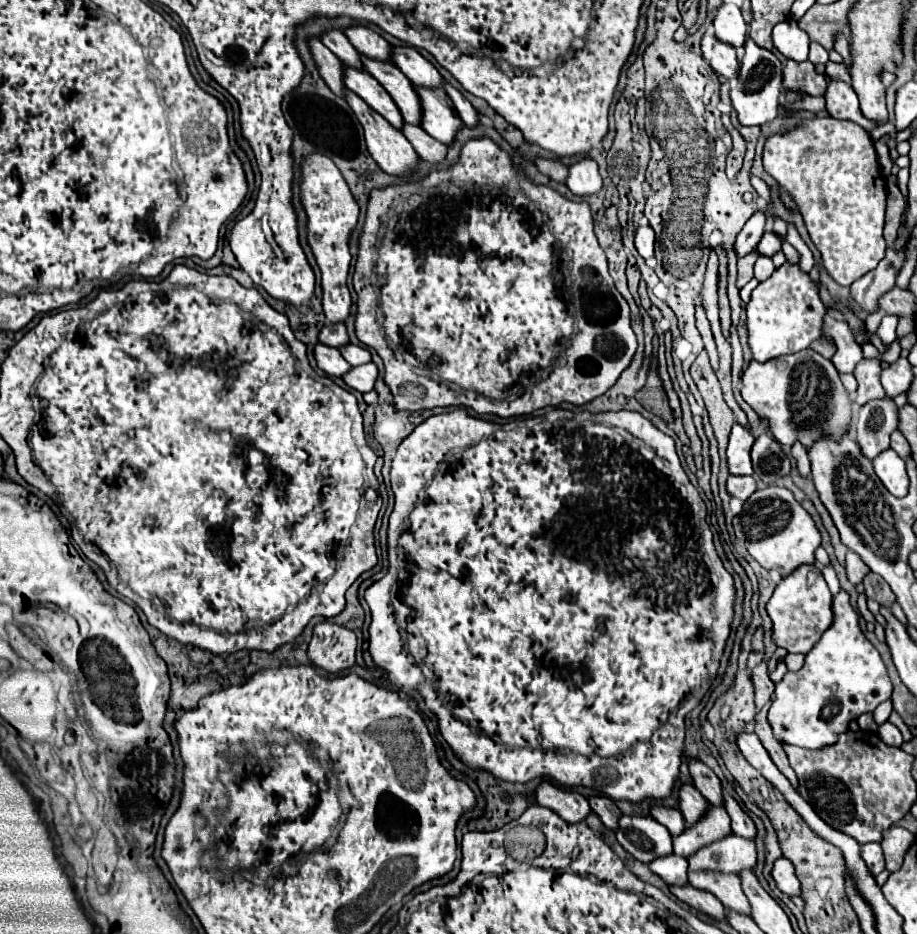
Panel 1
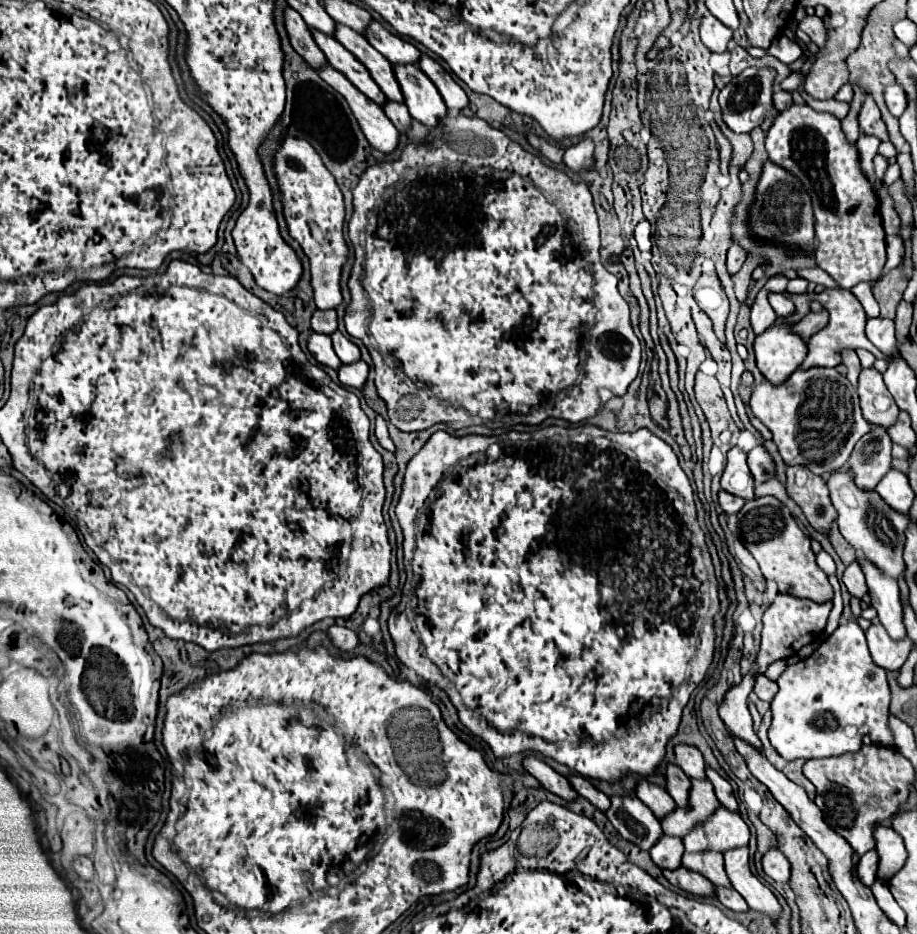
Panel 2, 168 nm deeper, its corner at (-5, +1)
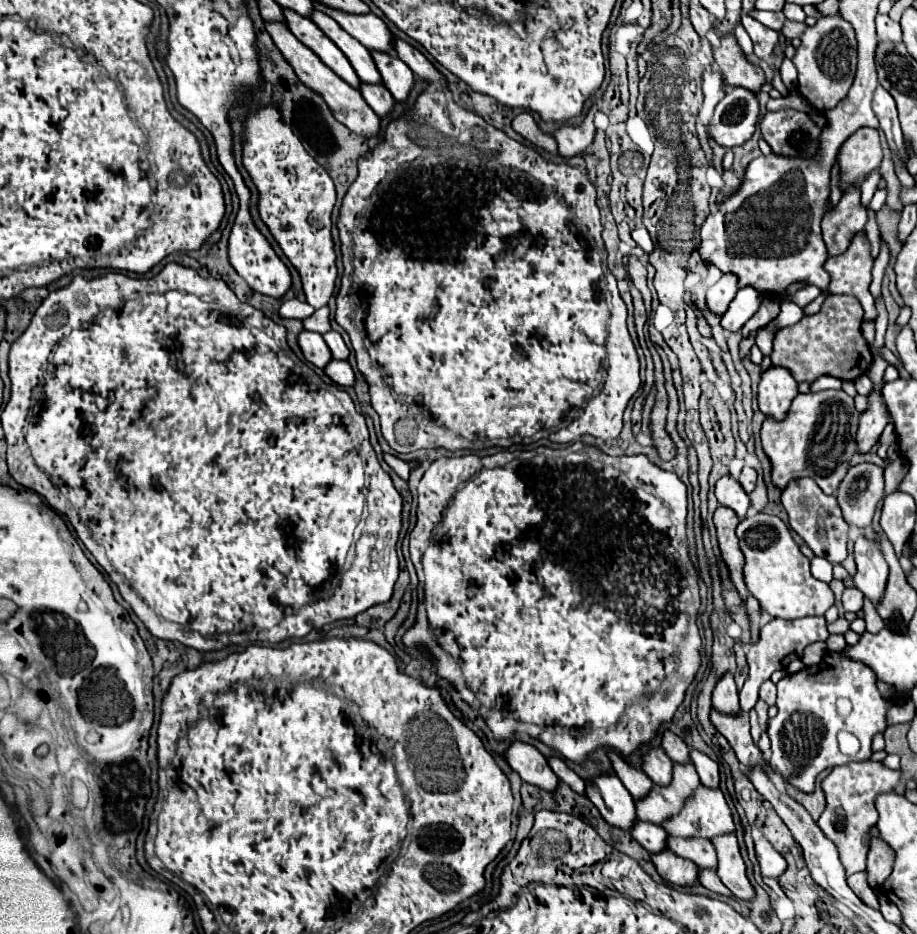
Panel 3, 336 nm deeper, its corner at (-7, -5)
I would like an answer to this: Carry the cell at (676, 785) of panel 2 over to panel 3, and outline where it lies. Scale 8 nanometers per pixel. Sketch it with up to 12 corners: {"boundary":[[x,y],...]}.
{"boundary":[[660,747],[644,755],[644,773],[662,787],[672,783],[672,759]]}

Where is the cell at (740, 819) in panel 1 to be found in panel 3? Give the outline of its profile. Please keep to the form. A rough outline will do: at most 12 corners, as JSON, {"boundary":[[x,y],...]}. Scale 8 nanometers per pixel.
{"boundary":[[692,749],[692,765],[702,785],[720,789],[718,765]]}

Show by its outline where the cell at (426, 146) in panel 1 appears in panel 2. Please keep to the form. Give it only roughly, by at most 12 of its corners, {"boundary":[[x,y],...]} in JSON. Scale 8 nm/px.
{"boundary":[[386,101],[386,117],[398,131],[410,127],[412,117],[404,103]]}

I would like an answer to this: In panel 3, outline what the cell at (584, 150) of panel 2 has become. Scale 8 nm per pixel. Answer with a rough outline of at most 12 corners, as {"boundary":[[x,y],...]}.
{"boundary":[[592,105],[578,127],[560,127],[554,137],[562,157],[584,153],[596,135]]}

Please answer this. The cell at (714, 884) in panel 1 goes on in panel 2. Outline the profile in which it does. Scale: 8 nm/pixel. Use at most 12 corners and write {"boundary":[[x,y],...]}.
{"boundary":[[684,851],[682,865],[730,887],[718,851]]}

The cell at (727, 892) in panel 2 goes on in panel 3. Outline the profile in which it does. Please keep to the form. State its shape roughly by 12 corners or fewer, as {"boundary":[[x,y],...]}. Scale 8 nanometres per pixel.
{"boundary":[[700,871],[700,883],[724,897],[734,897],[716,871]]}

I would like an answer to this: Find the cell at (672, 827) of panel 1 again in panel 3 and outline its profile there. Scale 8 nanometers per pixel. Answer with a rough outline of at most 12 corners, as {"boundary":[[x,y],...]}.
{"boundary":[[610,753],[616,775],[636,799],[644,799],[654,783],[620,755]]}

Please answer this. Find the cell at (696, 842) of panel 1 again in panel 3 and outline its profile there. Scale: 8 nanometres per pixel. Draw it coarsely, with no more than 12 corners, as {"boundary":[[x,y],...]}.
{"boundary":[[676,765],[668,789],[636,801],[640,821],[662,825],[702,783],[694,765]]}

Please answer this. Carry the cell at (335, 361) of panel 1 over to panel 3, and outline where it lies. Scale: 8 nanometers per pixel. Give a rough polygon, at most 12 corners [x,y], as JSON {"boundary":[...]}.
{"boundary":[[302,331],[300,349],[308,363],[324,369],[332,361],[322,335]]}

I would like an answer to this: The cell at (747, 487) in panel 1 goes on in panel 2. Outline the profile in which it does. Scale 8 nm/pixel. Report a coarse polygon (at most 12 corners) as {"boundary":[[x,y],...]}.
{"boundary":[[718,493],[720,507],[726,515],[738,513],[744,505],[740,497]]}

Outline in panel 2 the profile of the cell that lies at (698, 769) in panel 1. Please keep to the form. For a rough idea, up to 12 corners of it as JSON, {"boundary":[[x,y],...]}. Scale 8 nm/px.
{"boundary":[[676,745],[676,765],[692,779],[706,779],[702,753]]}

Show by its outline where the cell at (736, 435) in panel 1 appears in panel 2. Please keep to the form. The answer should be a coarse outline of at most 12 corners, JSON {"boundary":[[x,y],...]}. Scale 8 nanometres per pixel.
{"boundary":[[728,451],[720,487],[742,499],[754,497],[746,453]]}

